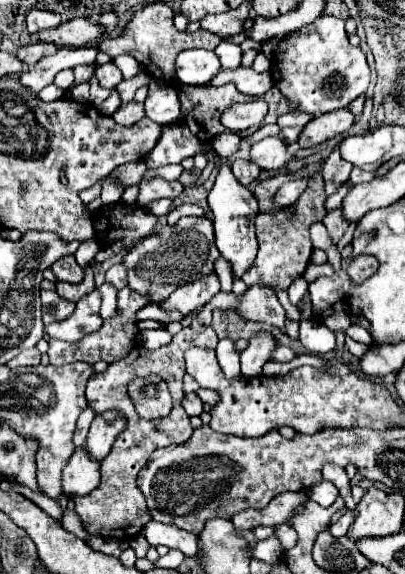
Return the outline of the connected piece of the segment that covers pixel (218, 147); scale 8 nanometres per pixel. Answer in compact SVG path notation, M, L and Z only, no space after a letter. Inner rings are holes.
M224 131L212 139L212 147L220 157L230 157L238 149L238 145L240 145L240 137L230 131Z

